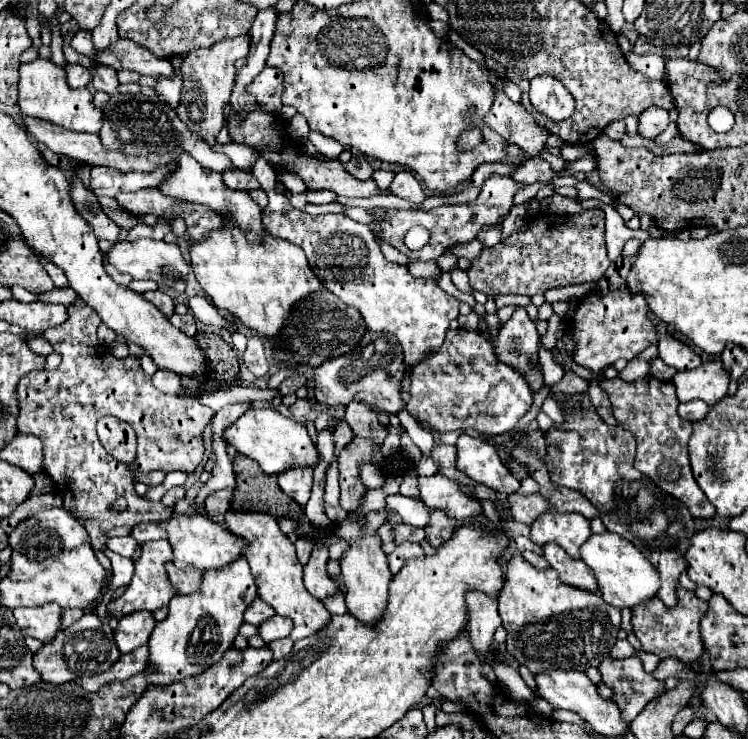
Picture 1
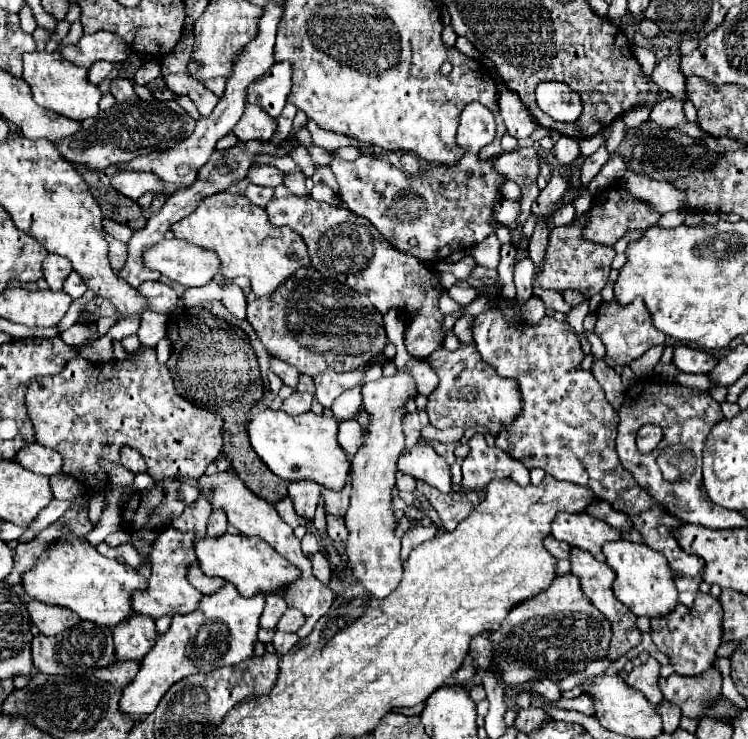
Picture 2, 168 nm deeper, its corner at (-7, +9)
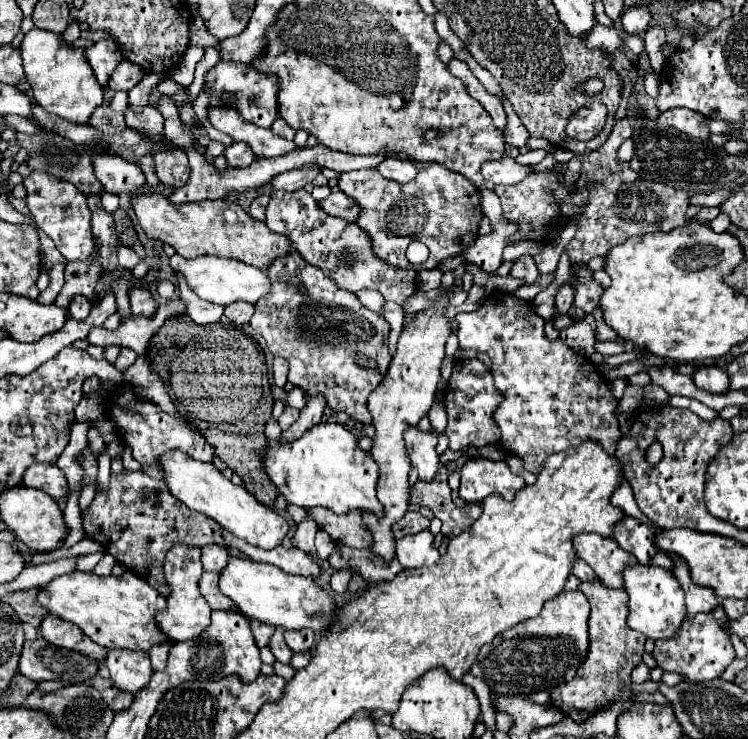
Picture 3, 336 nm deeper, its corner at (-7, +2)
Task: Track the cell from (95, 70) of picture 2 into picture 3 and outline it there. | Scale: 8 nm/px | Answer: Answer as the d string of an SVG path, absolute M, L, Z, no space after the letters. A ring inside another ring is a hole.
M125 60L109 76L107 88L111 88L111 90L131 90L141 80L141 76L143 76L141 66Z

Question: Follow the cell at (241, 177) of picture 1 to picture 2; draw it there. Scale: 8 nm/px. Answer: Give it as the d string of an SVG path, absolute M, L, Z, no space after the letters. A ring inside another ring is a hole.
M257 165L249 171L249 181L255 183L255 185L261 185L261 187L279 187L283 183L287 173L279 171L277 167L273 165Z

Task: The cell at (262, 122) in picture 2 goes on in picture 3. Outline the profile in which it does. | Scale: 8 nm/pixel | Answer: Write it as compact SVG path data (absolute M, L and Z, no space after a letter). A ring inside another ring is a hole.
M233 142L225 150L225 158L227 158L229 166L241 168L241 166L249 166L249 162L253 162L255 154L253 154L253 150L245 142Z

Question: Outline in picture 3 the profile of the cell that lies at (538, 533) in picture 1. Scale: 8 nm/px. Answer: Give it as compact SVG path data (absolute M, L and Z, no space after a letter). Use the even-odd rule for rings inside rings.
M595 532L575 534L573 548L577 556L583 558L595 570L601 582L605 582L605 586L611 586L611 588L623 588L621 570L627 564L637 562L637 558L625 552L613 538L605 538Z

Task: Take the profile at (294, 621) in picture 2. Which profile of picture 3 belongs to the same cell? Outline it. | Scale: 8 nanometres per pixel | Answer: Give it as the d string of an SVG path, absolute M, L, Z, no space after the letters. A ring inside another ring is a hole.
M309 628L303 630L285 630L285 642L293 652L303 652L303 650L311 650L317 644L317 634Z

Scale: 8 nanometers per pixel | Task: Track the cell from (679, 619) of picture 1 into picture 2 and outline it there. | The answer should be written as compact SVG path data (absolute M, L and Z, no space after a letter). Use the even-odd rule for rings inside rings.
M697 593L695 605L689 609L685 605L677 605L673 613L665 617L651 619L651 637L653 643L659 647L661 653L665 653L679 675L701 675L715 663L717 649L721 645L721 621L723 621L723 609L717 599L711 595Z

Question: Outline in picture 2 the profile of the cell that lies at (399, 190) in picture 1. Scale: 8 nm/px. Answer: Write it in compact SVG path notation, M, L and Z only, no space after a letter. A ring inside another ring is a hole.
M403 153L401 165L403 165L403 171L405 171L407 175L419 175L419 159L417 159L415 155Z

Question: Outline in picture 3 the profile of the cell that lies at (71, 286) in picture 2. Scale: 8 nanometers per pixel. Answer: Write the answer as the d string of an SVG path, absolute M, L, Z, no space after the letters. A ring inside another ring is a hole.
M77 296L71 304L69 304L69 314L71 314L71 318L75 318L75 320L85 320L87 318L87 314L89 314L89 310L91 310L91 302L85 298L85 296Z

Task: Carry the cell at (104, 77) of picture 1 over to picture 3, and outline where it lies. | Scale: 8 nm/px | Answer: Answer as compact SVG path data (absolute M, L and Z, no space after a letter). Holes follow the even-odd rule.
M147 104L141 112L135 112L131 106L127 106L123 110L123 116L125 116L127 126L133 130L145 130L149 134L157 134L157 132L163 134L163 116L151 104Z

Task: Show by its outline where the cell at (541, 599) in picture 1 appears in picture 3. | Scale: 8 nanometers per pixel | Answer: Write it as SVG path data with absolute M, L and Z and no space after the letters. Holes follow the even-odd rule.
M563 590L553 600L545 602L539 616L501 632L489 646L483 646L469 672L503 696L529 696L539 690L551 690L561 682L573 680L577 668L585 662L589 652L587 620L589 602L585 594L579 590Z

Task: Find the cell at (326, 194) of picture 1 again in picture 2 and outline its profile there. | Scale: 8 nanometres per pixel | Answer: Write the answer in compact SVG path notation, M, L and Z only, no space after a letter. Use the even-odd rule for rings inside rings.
M469 103L463 109L463 113L461 113L461 123L459 123L459 131L457 131L457 143L465 149L465 155L457 161L457 165L451 165L451 167L447 167L447 165L431 167L423 175L407 177L403 171L399 171L397 167L389 165L389 161L385 161L385 159L379 159L379 157L359 157L355 161L333 159L331 161L331 171L337 177L339 195L341 195L341 201L345 201L347 209L353 211L359 217L369 219L379 229L379 233L393 247L397 247L397 251L409 253L409 255L421 259L423 263L443 261L443 259L447 259L455 251L463 251L463 249L469 249L469 247L477 245L489 233L493 233L495 227L499 227L499 223L495 223L495 219L491 215L491 209L501 199L499 187L505 181L505 177L501 177L493 169L493 161L479 161L479 157L477 157L477 151L486 144L491 143L495 134L495 119L489 113L489 109L485 109L481 103ZM411 237L415 237L419 241L417 247L409 245Z

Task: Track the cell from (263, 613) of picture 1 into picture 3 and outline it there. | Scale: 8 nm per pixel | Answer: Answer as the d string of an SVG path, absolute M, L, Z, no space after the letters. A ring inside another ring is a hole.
M251 620L251 630L253 630L253 636L255 636L257 646L263 648L263 646L269 644L269 640L271 640L271 636L273 636L273 632L275 632L277 628L275 628L275 626L269 626L269 624L265 624L265 622Z

